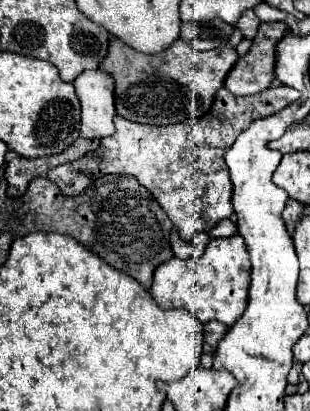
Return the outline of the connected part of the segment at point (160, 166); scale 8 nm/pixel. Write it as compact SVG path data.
M221 88L215 94L211 110L199 122L149 126L117 116L115 134L103 138L95 152L49 170L47 178L55 182L63 194L77 196L93 180L105 174L135 176L155 196L171 222L177 226L179 234L185 240L191 240L197 232L209 232L233 213L233 185L223 154L253 120L277 112L271 102L273 98L275 96L271 96L269 90L251 96L235 96L227 88Z

